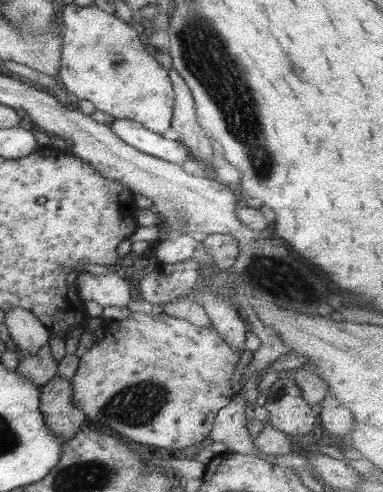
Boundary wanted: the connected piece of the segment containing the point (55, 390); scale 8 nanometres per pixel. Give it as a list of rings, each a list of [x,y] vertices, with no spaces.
[[[54,375],[39,394],[38,407],[45,428],[63,442],[73,438],[85,422],[84,414],[73,406],[71,394],[71,382],[58,375]]]

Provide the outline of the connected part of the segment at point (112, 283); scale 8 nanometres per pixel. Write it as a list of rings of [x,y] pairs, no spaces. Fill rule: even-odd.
[[[81,272],[75,279],[78,296],[83,300],[96,302],[99,307],[126,306],[131,299],[131,288],[120,273],[91,275]]]

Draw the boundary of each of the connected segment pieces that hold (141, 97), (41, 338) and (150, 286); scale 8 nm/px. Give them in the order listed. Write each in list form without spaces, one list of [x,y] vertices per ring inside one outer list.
[[[72,2],[61,10],[63,34],[60,50],[60,68],[56,79],[59,85],[78,99],[89,100],[95,110],[110,114],[115,119],[131,120],[141,124],[155,134],[163,134],[171,130],[171,117],[174,103],[174,92],[168,72],[155,61],[155,55],[147,46],[143,37],[139,36],[131,24],[124,23],[112,14],[103,12],[95,5],[80,7]]]
[[[12,308],[4,313],[3,324],[9,333],[9,344],[19,355],[35,355],[48,343],[48,329],[30,311]]]
[[[191,259],[174,264],[159,262],[157,271],[147,273],[139,281],[141,298],[151,304],[167,304],[190,297],[200,262]]]

